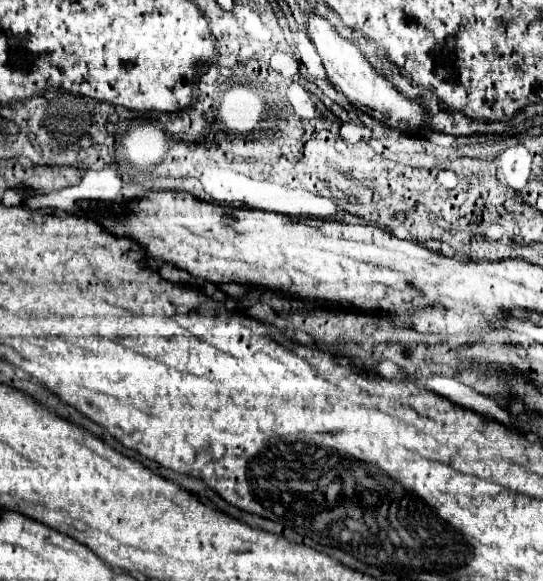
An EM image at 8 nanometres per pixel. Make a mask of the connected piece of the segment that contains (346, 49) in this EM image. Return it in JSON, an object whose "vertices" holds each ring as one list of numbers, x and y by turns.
{"vertices":[[311,14,309,16,309,38,317,48,317,54,323,60,323,66,335,86,335,90,339,90,341,94,345,94,345,98,361,112,373,116,375,120,383,120,387,118,387,126,395,126,395,124,403,124,409,128,421,128,425,124,425,110,421,110,421,104,417,98,407,98,401,92,397,92,383,76,377,74,377,70,367,62,367,58,363,56,363,52,359,50,359,46,347,38,343,38,341,34,337,34,335,26,321,18]]}

